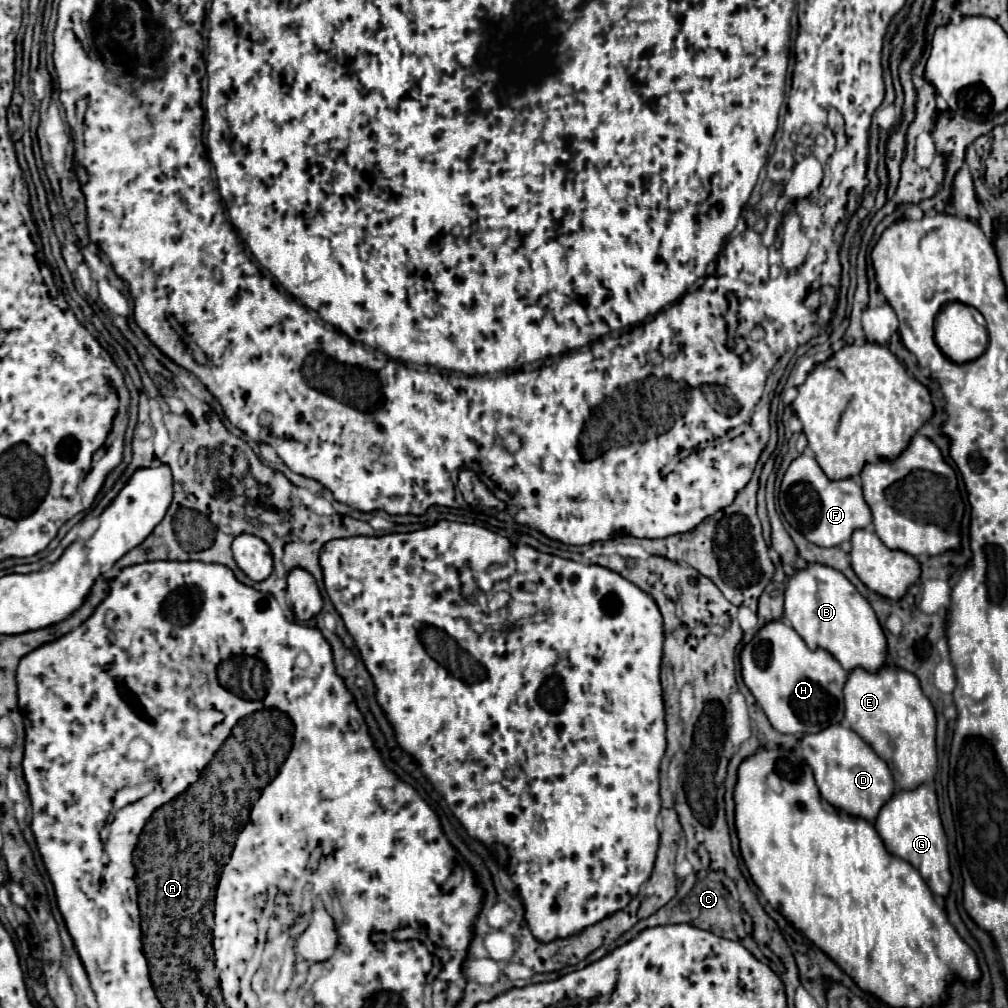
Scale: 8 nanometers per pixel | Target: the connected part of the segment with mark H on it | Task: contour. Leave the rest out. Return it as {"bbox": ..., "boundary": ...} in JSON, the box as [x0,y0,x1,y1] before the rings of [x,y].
{"bbox":[742,621,848,735],"boundary":[[[772,621],[742,649],[742,679],[772,727],[786,735],[818,733],[844,719],[844,677],[848,673],[824,649],[812,651],[784,621]]]}

